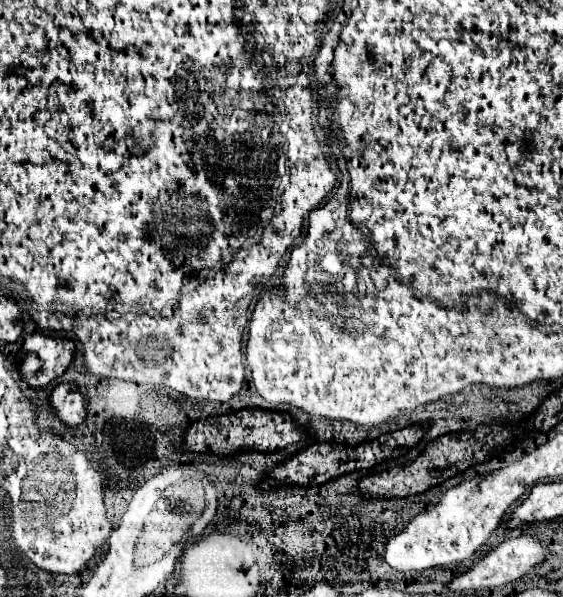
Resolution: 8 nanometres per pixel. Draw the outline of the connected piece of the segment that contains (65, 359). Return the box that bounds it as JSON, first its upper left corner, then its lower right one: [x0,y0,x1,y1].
[19,333,75,387]

